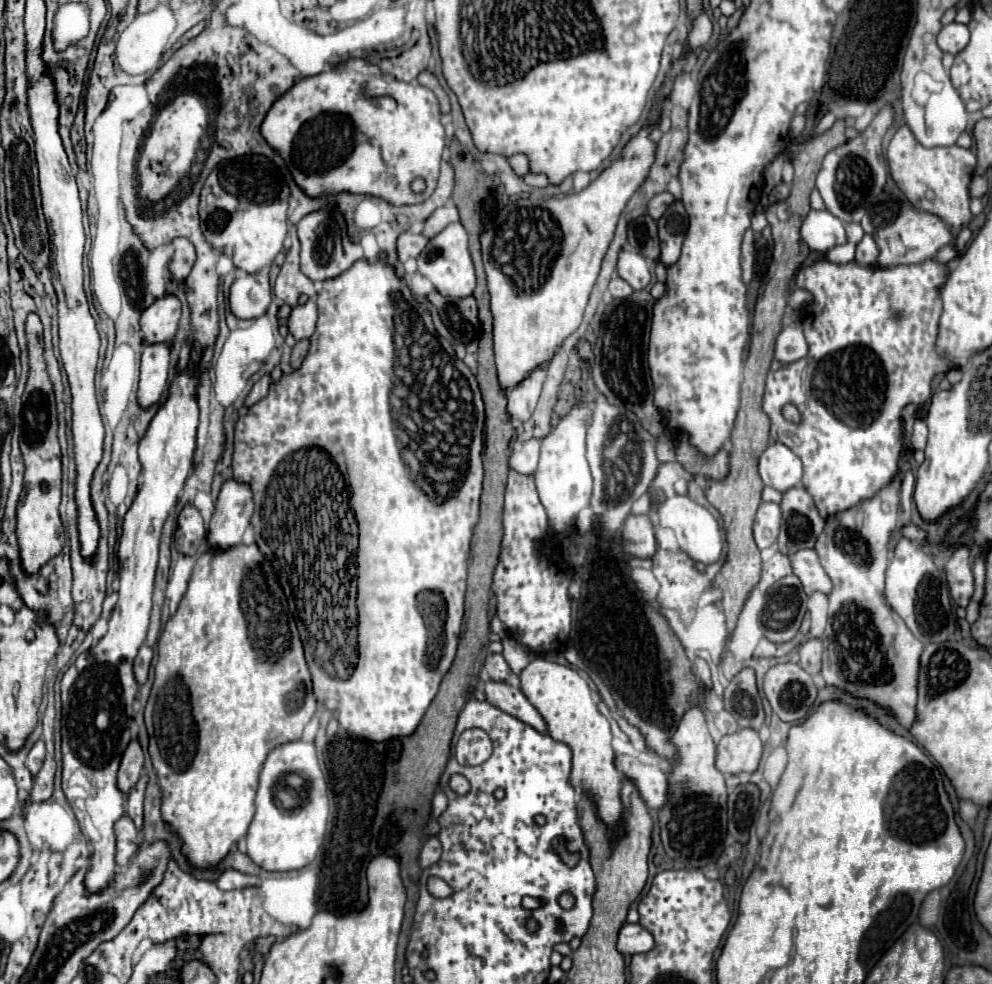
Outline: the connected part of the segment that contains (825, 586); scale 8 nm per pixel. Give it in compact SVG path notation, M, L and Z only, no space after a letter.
M801 550L801 552L793 554L791 566L793 566L793 572L799 576L807 596L811 596L813 592L823 592L823 594L831 592L833 584L831 584L827 572L823 570L815 550Z

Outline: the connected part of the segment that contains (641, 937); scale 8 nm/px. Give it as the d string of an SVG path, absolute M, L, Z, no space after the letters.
M625 922L619 930L619 940L617 940L617 950L625 956L631 954L641 954L653 950L655 940L653 936L641 926L641 924L629 924Z

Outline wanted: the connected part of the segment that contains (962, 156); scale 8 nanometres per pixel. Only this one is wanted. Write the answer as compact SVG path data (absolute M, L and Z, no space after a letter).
M901 126L887 148L887 164L891 178L899 186L899 190L907 196L907 200L923 212L933 212L941 216L945 224L953 228L963 228L971 222L969 210L969 182L975 170L975 152L959 146L947 148L925 148L921 146L907 126Z

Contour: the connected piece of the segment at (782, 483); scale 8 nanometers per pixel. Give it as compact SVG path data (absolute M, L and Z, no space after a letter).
M773 442L761 454L759 474L765 486L771 486L779 492L787 492L789 488L801 484L803 468L801 468L801 460L785 444Z

